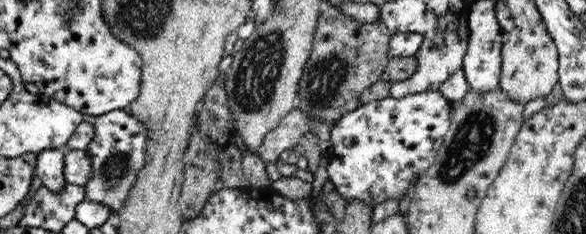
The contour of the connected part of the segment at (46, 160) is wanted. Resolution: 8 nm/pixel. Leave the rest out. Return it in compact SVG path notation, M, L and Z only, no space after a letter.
M61 149L40 150L37 153L36 175L49 191L59 192L67 183L63 167L64 154Z

